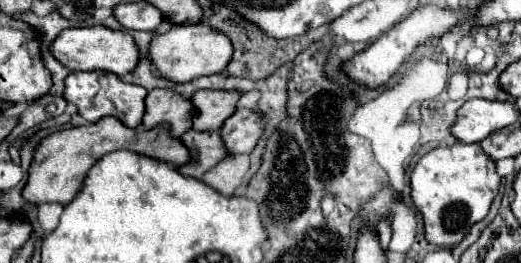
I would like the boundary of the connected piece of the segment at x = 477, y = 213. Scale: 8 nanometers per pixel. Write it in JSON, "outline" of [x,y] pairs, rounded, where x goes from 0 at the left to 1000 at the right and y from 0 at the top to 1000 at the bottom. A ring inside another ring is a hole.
{"outline":[[[873,544],[812,589],[789,658],[789,749],[797,787],[812,810],[820,916],[846,939],[885,924],[896,878],[877,871],[900,871],[935,817],[939,779],[958,726],[958,696],[962,673],[950,650],[950,612],[919,544]]]}

